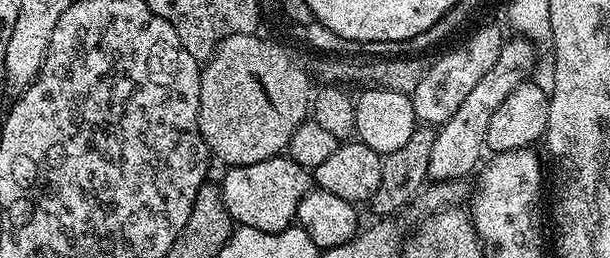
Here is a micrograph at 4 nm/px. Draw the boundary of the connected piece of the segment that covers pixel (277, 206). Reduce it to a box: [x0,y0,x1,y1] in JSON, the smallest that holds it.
[220,155,312,233]

